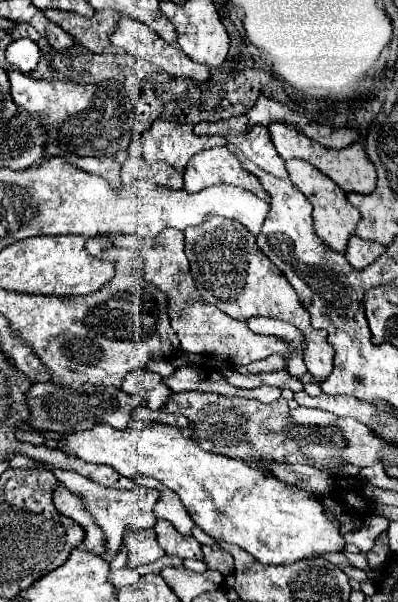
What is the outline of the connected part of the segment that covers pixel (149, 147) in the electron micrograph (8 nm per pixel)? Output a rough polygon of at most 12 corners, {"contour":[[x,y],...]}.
{"contour":[[157,119],[141,135],[143,157],[179,171],[203,149],[225,145],[193,125]]}

